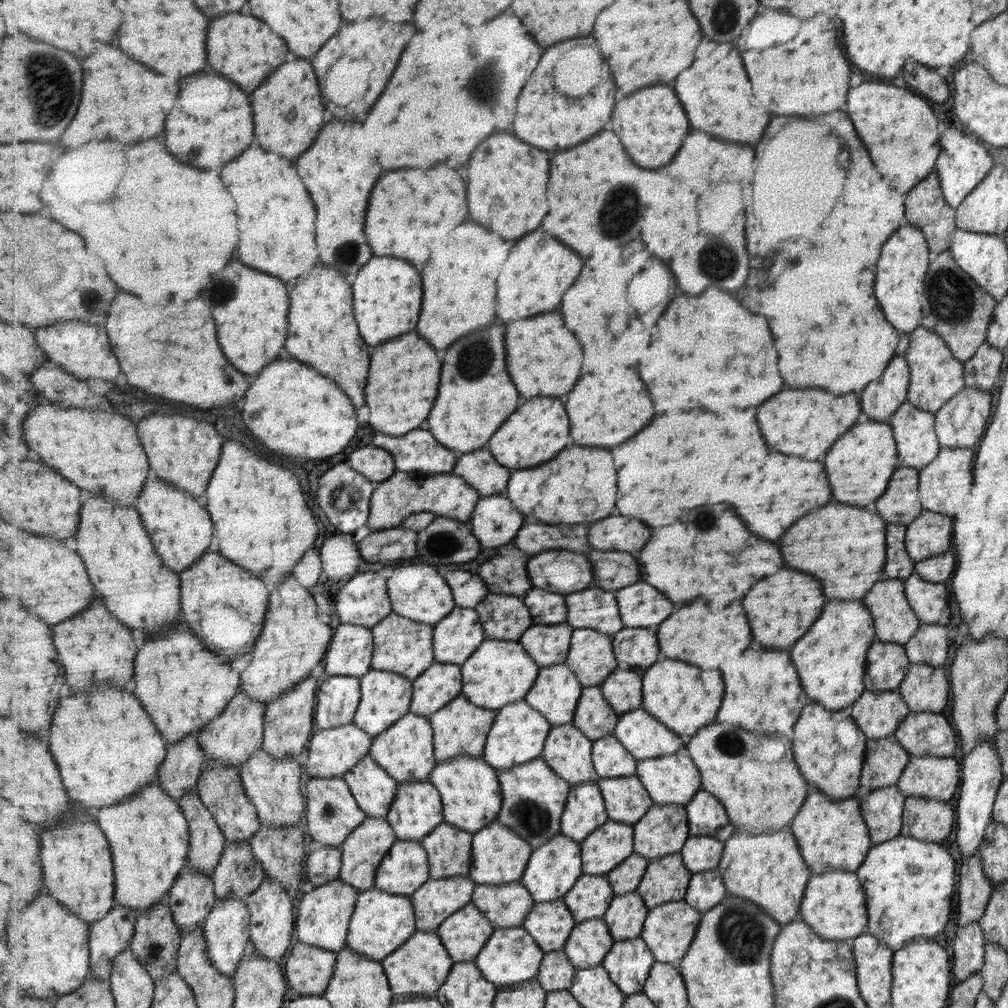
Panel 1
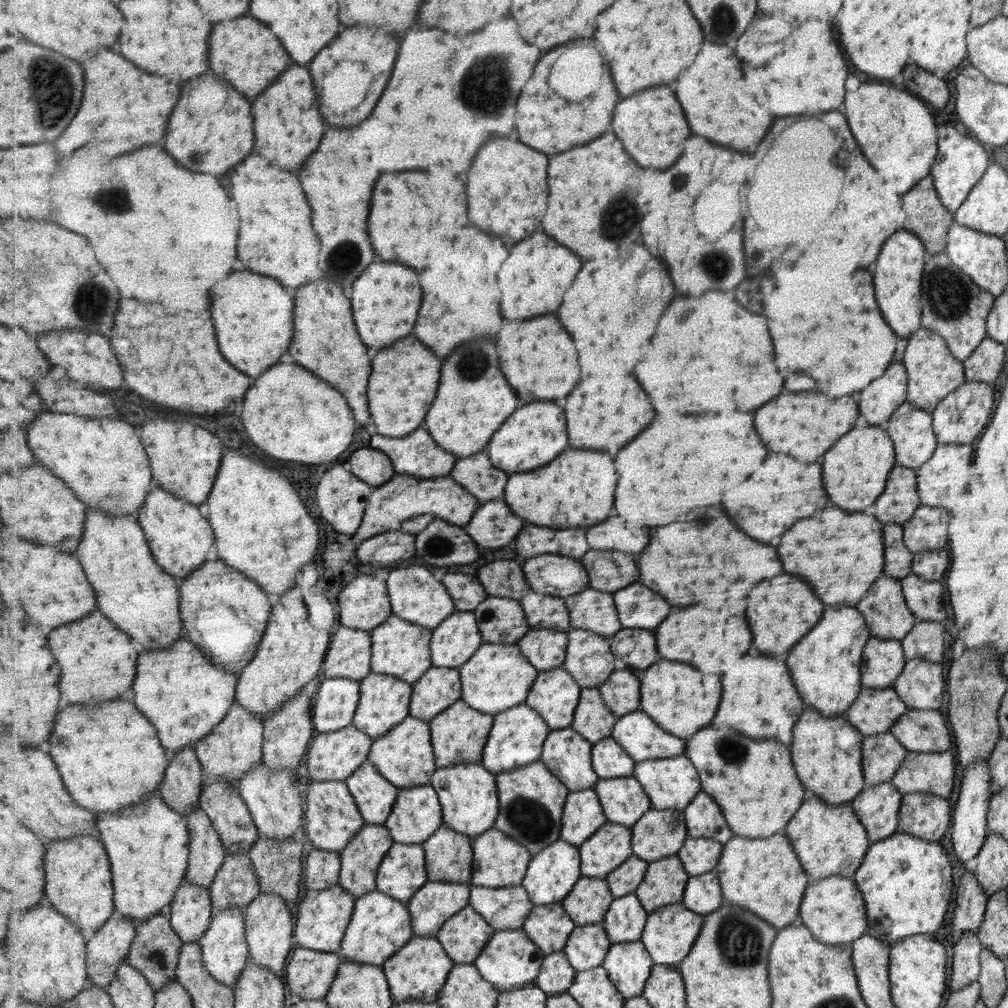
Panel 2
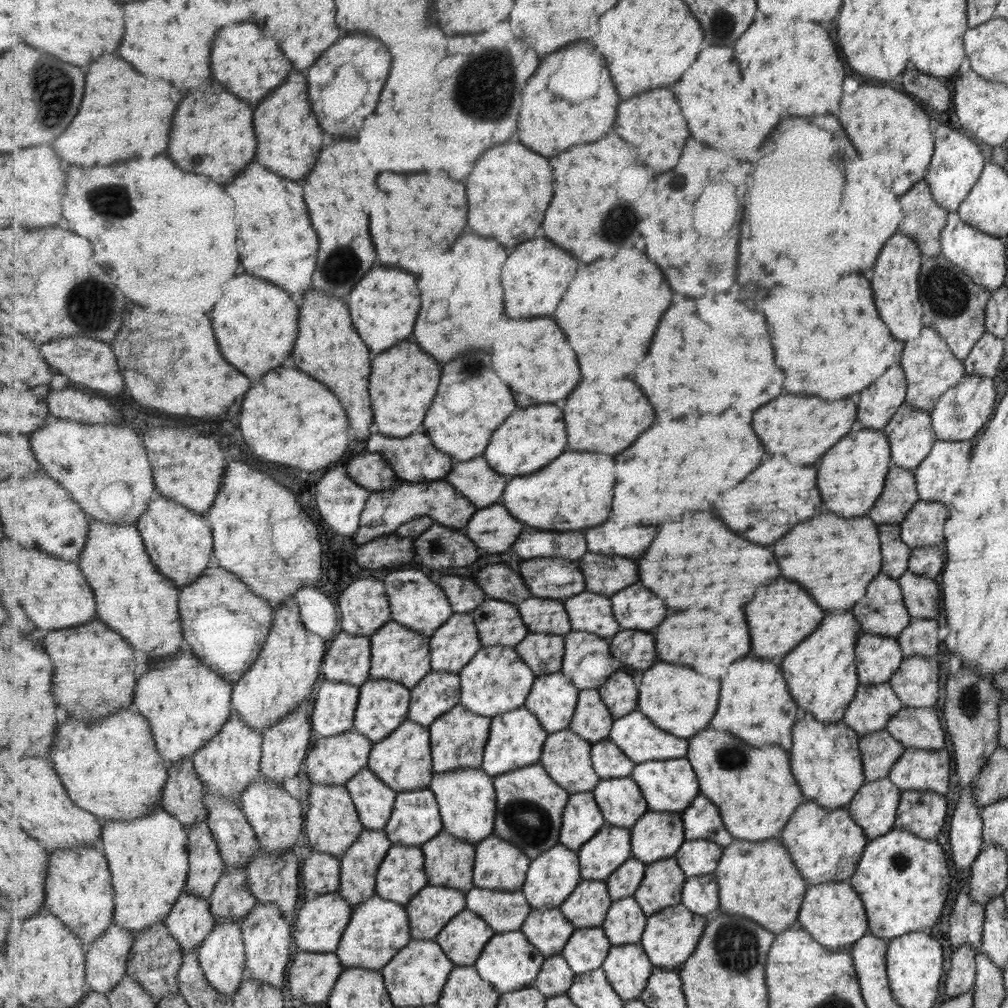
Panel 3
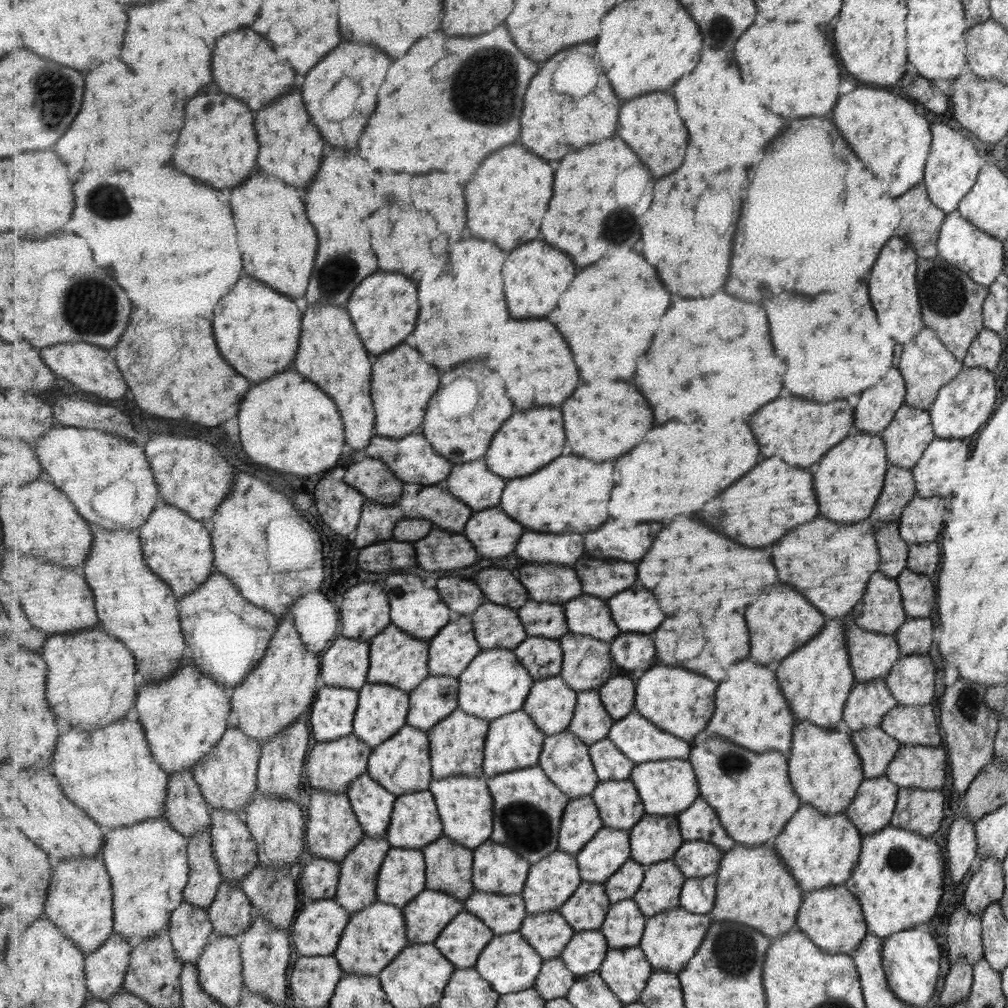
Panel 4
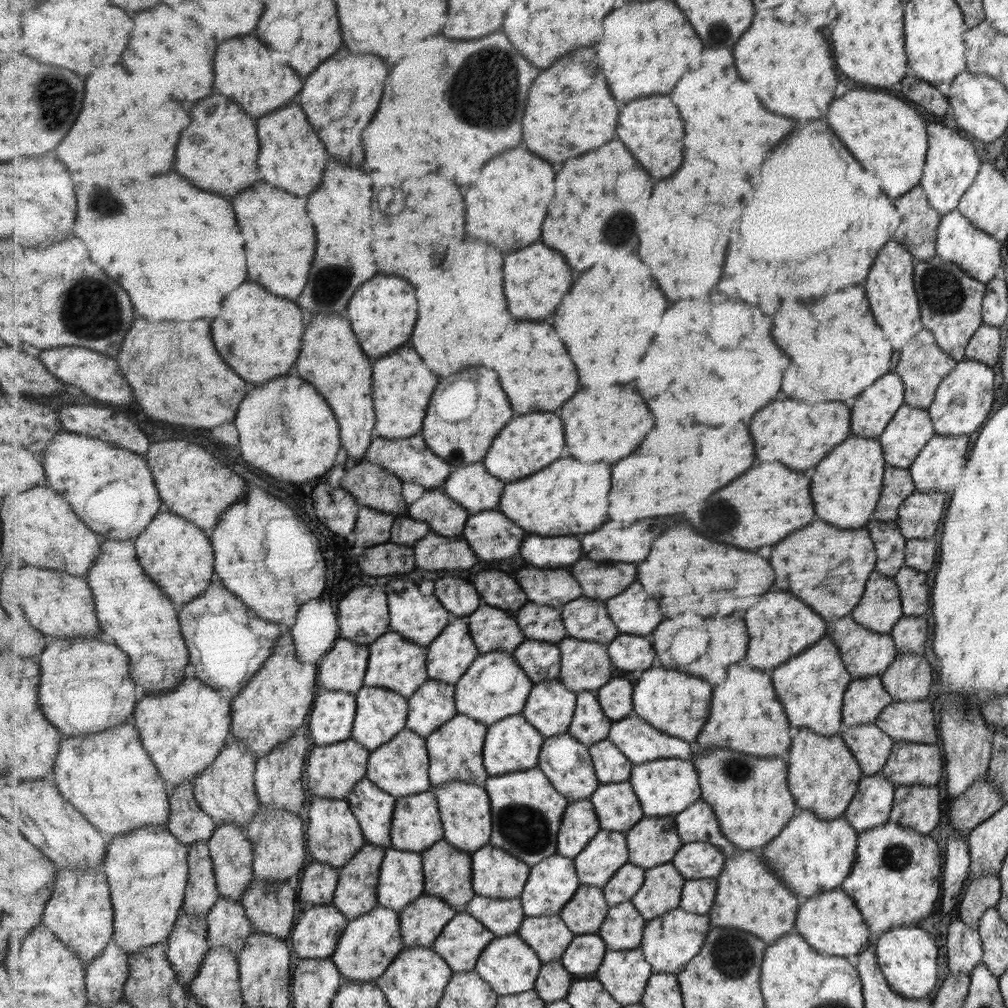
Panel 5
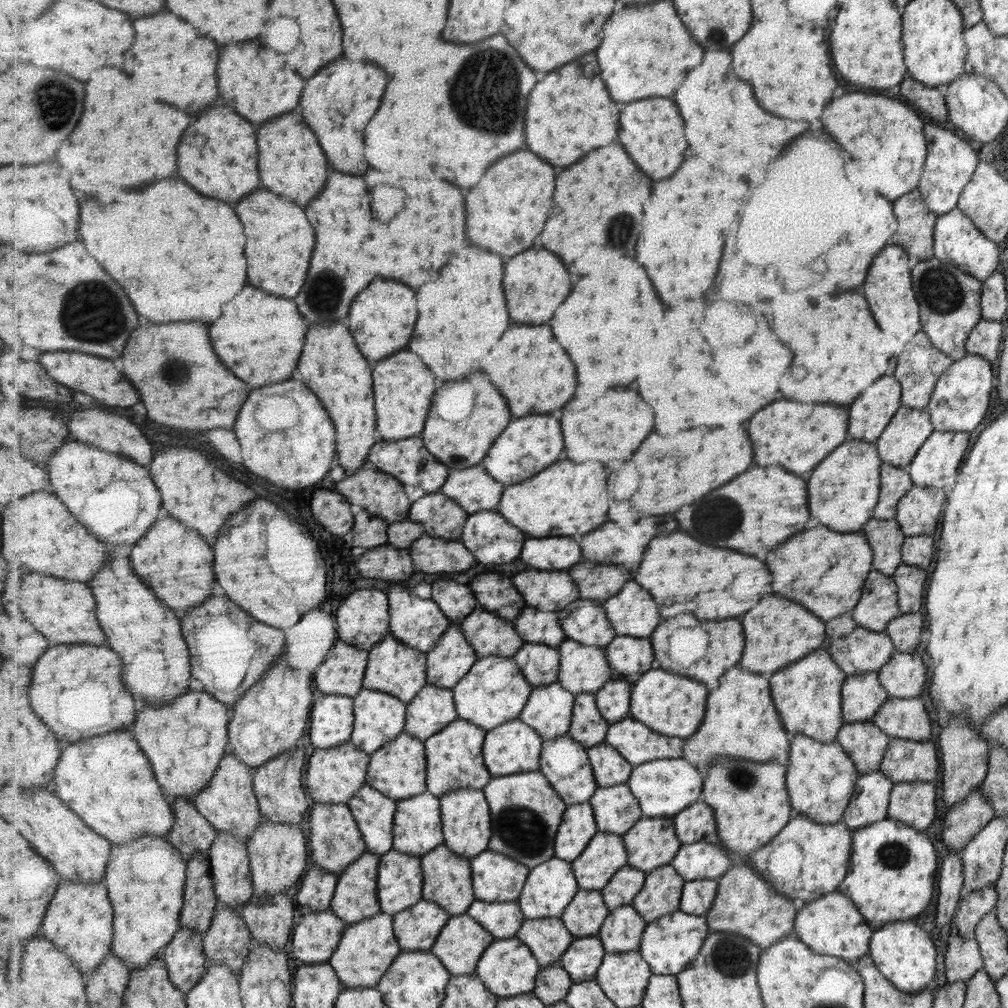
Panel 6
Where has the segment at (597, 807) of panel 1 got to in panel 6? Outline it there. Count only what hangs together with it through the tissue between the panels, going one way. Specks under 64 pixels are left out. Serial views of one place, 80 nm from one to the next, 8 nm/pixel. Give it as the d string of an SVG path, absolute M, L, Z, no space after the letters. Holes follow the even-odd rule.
M590 802L568 805L556 836L555 856L567 861L577 860L599 831L596 812Z

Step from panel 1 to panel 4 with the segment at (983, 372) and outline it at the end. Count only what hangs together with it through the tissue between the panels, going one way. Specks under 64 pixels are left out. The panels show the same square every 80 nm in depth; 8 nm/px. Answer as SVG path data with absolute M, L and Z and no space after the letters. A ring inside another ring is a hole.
M983 327L969 343L962 366L983 367L991 373L997 362L1003 359L1002 352L1001 337L996 332Z

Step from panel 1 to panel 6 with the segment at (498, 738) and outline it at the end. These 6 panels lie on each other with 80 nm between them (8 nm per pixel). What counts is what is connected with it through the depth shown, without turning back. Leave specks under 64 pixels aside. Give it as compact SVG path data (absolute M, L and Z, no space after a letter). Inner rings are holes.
M519 718L511 720L487 732L484 742L484 762L495 777L539 771L544 741L544 737L536 731L536 728L531 728Z

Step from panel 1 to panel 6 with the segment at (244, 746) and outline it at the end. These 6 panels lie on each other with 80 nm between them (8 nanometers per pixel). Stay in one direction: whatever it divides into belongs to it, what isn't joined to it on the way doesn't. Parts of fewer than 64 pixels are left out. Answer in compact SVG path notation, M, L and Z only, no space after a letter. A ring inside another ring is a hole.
M233 751L225 752L224 760L219 763L216 775L197 796L193 796L193 803L205 818L218 830L218 832L231 832L243 841L252 837L252 834L262 824L263 814L260 803L254 791L254 772L248 764L241 761Z

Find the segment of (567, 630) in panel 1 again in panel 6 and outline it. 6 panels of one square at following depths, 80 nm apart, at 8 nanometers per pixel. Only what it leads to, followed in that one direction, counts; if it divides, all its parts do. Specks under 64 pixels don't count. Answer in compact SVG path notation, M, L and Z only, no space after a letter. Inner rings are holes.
M526 643L513 659L520 665L525 679L533 686L533 689L560 681L561 654L559 648Z

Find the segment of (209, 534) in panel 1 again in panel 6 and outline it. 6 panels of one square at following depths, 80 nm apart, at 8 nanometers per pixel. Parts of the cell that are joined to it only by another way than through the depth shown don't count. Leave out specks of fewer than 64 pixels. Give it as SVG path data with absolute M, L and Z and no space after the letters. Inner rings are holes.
M163 514L144 538L133 545L131 558L133 568L145 584L181 615L203 604L213 594L213 582L216 581L216 572L213 572L215 554L197 530L189 528L177 518Z

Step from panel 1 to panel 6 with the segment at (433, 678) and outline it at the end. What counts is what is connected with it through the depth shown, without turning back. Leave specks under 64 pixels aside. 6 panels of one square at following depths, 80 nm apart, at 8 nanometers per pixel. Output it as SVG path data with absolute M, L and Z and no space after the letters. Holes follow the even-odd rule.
M428 683L408 704L407 719L405 733L423 741L436 735L458 719L453 690Z

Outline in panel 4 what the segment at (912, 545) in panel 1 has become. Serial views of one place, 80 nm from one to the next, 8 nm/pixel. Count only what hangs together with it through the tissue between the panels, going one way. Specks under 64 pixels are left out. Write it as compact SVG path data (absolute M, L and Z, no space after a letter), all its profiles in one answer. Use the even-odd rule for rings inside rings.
M915 494L900 512L898 535L908 545L933 543L946 517L944 499Z

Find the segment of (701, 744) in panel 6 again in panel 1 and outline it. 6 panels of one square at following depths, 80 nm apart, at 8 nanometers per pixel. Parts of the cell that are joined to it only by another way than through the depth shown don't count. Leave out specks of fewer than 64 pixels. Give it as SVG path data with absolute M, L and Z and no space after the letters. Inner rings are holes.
M749 648L741 656L729 658L721 672L725 676L727 696L723 700L723 708L717 716L717 722L731 720L733 726L743 726L749 732L753 732L753 728L761 728L769 736L775 734L793 738L801 711L811 700L804 693L799 671L796 665L793 666L789 652Z

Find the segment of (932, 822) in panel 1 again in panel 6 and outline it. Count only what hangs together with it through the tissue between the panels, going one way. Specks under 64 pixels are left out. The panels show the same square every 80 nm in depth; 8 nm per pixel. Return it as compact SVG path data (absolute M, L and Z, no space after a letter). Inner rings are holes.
M935 782L892 783L886 816L923 832L935 818Z

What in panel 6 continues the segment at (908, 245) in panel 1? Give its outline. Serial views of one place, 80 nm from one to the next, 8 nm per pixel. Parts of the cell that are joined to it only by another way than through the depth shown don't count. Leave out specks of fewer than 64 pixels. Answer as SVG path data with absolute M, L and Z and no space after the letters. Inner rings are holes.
M889 243L873 258L865 276L865 300L869 304L869 310L877 326L883 330L885 340L889 344L889 354L893 356L897 356L903 350L905 343L909 342L921 328L918 319L918 304L909 284L908 261L908 256L902 248Z

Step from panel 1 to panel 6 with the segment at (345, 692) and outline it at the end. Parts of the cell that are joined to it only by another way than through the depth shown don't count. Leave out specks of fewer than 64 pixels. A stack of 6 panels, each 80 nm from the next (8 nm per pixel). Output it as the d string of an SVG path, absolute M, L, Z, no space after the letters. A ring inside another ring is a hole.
M314 689L309 736L314 749L340 747L352 739L356 722L351 696L325 695Z

